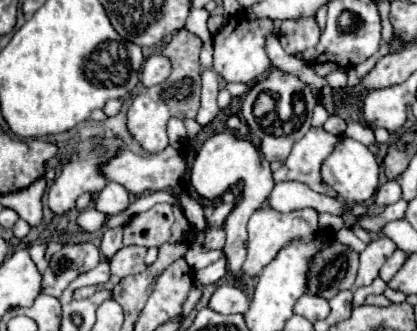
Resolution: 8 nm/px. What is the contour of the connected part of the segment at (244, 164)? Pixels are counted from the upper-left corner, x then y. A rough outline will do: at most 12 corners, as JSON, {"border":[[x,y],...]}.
{"border":[[234,132],[200,148],[190,182],[204,198],[242,182],[224,222],[226,260],[238,278],[246,224],[274,188],[260,150]]}

